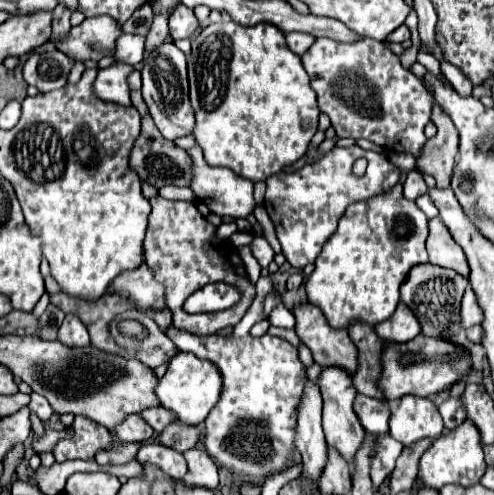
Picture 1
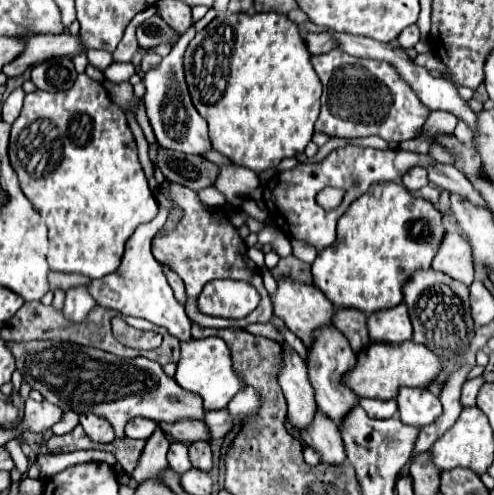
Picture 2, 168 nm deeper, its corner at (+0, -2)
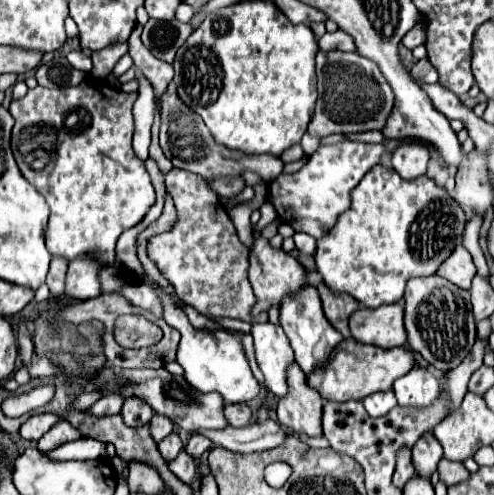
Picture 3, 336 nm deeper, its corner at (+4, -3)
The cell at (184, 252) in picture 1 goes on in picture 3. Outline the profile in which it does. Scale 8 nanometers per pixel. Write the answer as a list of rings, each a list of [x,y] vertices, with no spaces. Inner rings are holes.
[[[172,169],[170,173],[166,173],[166,187],[170,197],[174,199],[174,205],[178,207],[178,219],[170,231],[150,237],[146,245],[146,253],[154,261],[162,277],[168,279],[182,303],[192,305],[206,317],[234,317],[248,323],[264,323],[268,319],[266,313],[252,315],[256,295],[248,281],[248,247],[238,239],[226,209],[218,211],[218,195],[212,193],[210,183],[200,175],[182,169]]]

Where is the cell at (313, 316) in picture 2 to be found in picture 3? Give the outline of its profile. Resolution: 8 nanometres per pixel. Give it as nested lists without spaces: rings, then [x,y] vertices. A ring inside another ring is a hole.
[[[260,233],[254,237],[254,245],[250,249],[250,267],[248,267],[248,275],[250,275],[250,283],[254,287],[254,293],[258,297],[258,303],[254,307],[254,313],[260,311],[268,311],[272,305],[280,305],[284,295],[294,295],[298,293],[302,287],[308,285],[306,279],[306,271],[304,267],[284,249],[274,249],[270,245],[268,239],[264,239]]]

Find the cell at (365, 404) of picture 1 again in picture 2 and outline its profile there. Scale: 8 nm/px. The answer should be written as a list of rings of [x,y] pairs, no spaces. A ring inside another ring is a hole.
[[[360,398],[360,406],[366,410],[370,418],[386,420],[392,418],[398,412],[398,406],[394,400],[370,400],[370,398]]]

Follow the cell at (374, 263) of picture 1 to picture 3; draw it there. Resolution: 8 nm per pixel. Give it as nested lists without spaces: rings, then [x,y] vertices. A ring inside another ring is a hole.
[[[374,167],[364,175],[364,179],[352,191],[352,205],[346,209],[332,231],[318,239],[316,249],[316,265],[318,273],[324,277],[324,283],[332,291],[342,291],[352,295],[364,307],[380,307],[388,303],[396,303],[404,295],[404,287],[412,277],[430,277],[438,271],[440,263],[448,259],[456,245],[462,243],[464,233],[464,213],[460,205],[452,199],[452,195],[440,187],[428,175],[420,175],[420,179],[404,181],[392,167]]]

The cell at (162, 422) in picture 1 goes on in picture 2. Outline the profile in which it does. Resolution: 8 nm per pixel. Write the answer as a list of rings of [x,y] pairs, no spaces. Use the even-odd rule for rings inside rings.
[[[182,418],[180,422],[158,422],[158,428],[178,442],[196,442],[208,438],[208,428],[202,424],[202,420]]]

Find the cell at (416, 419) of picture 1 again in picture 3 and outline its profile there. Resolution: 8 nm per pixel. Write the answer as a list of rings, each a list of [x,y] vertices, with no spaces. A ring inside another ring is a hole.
[[[418,365],[408,375],[396,379],[392,389],[402,407],[428,407],[440,393],[438,379]]]

